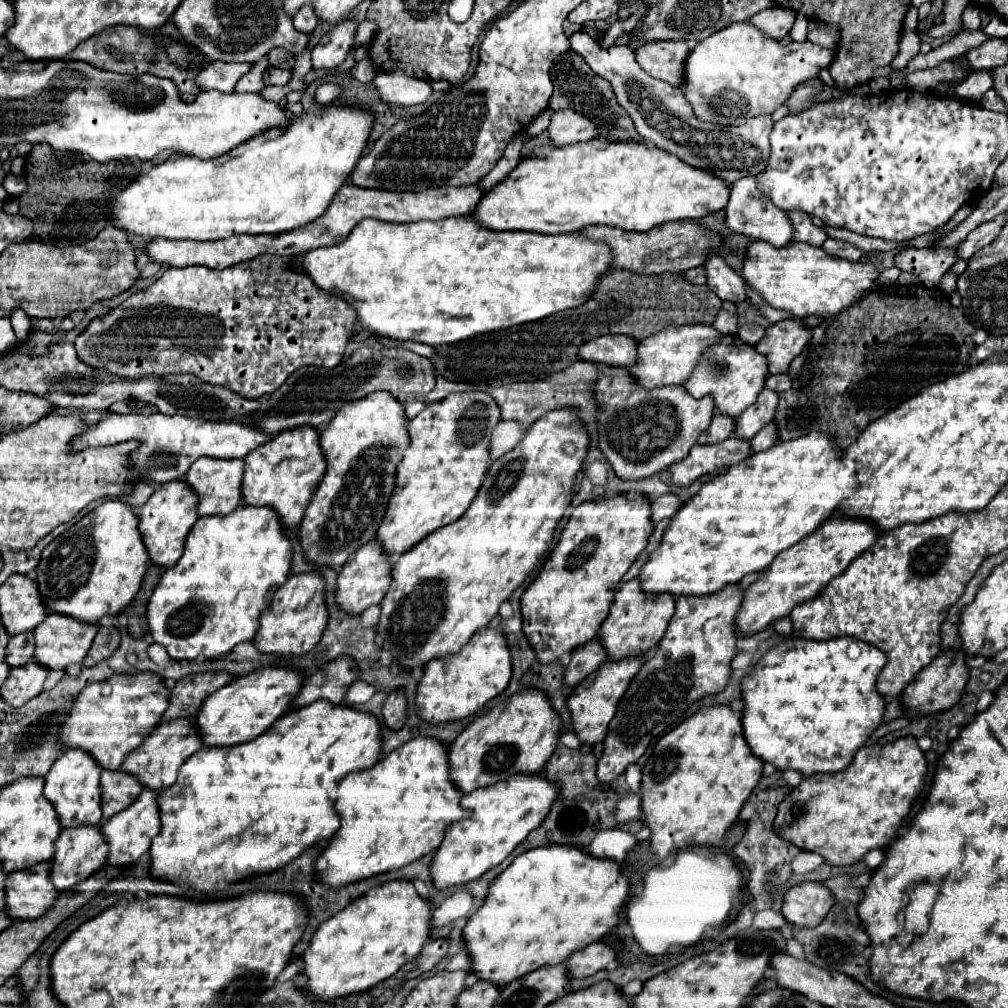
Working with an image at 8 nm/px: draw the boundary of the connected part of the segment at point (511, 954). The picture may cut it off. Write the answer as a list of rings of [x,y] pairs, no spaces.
[[[542,846],[516,856],[516,860],[490,884],[484,904],[468,918],[462,930],[466,952],[472,962],[470,972],[474,972],[478,980],[506,986],[538,968],[562,964],[572,952],[600,940],[616,926],[618,912],[626,904],[628,892],[630,884],[616,862],[582,854],[576,846]]]

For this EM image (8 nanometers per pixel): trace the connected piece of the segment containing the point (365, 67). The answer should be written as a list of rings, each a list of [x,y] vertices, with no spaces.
[[[366,56],[364,60],[356,62],[356,64],[348,70],[348,74],[350,74],[352,78],[356,78],[358,82],[370,84],[370,82],[374,80],[374,76],[376,76],[376,68],[372,68],[372,60],[368,60],[368,56]]]

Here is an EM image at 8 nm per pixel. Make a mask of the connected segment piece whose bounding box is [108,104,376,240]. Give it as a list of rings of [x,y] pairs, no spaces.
[[[324,106],[318,114],[316,112],[302,112],[300,116],[292,118],[292,124],[286,128],[286,132],[280,132],[276,128],[272,128],[272,132],[262,132],[260,136],[254,136],[252,140],[246,140],[244,144],[238,144],[236,148],[232,148],[232,152],[226,152],[224,156],[220,156],[220,160],[192,160],[192,156],[178,156],[172,160],[166,160],[162,164],[152,166],[148,172],[140,172],[130,186],[126,186],[124,190],[120,190],[108,206],[108,214],[110,220],[116,228],[138,234],[138,236],[150,236],[150,238],[188,238],[188,240],[222,240],[222,238],[230,238],[230,236],[238,236],[238,234],[280,234],[280,232],[290,232],[294,228],[306,226],[308,222],[316,220],[318,216],[324,214],[324,210],[328,208],[328,204],[332,202],[336,190],[346,182],[346,178],[352,174],[358,158],[362,156],[368,138],[370,138],[370,130],[374,126],[376,114],[368,108],[362,106]]]

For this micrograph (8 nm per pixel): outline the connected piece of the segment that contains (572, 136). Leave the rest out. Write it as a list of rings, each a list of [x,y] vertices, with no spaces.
[[[574,110],[552,112],[548,132],[550,132],[550,138],[556,146],[588,142],[598,136],[596,124],[592,120],[586,120],[586,116],[574,112]]]

